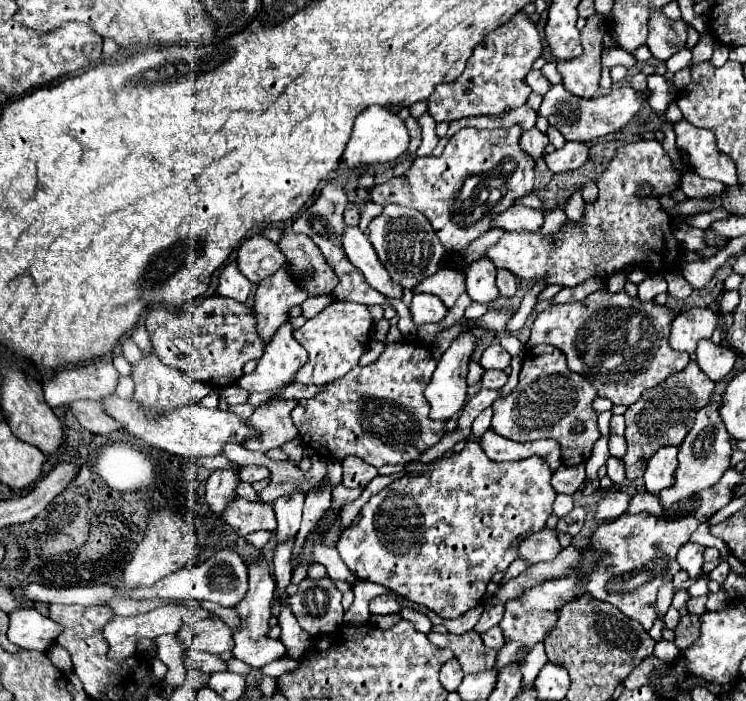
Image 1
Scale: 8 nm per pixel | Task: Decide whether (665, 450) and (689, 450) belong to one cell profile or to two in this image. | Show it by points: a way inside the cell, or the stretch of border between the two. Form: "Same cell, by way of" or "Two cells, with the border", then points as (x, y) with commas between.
Two cells, with the border (657, 495), (662, 489), (666, 489), (666, 487), (673, 485), (673, 474), (675, 473), (677, 467), (677, 454), (679, 451), (679, 446)

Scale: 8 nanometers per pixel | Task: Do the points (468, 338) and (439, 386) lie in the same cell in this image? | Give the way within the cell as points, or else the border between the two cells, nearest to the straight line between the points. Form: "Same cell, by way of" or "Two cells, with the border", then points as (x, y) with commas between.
Same cell, by way of (452, 362)

